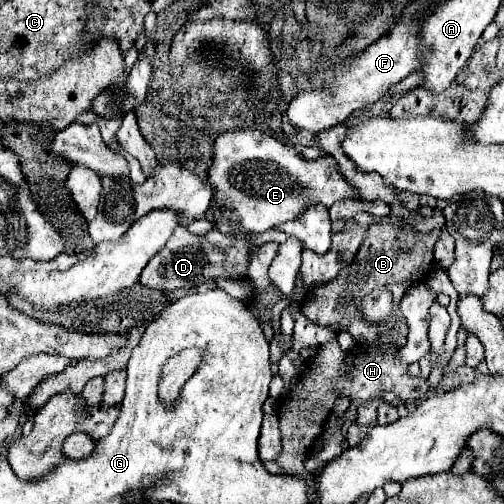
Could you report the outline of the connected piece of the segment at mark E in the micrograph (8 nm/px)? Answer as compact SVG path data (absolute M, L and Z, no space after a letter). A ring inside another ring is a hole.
M234 130L220 134L214 142L214 162L208 170L208 180L216 198L216 226L224 234L232 230L266 232L280 222L292 220L316 202L330 208L334 202L358 196L356 188L342 180L332 156L304 160L296 150L262 130ZM222 208L234 210L234 226L220 222Z

